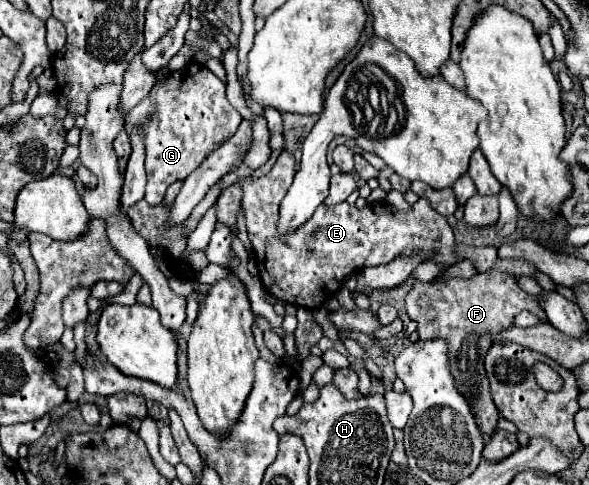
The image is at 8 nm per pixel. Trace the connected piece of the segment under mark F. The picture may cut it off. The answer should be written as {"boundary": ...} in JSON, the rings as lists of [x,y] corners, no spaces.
{"boundary":[[[485,271],[485,273],[477,273],[471,279],[443,279],[437,283],[415,283],[413,289],[407,293],[405,297],[405,305],[407,305],[407,315],[417,321],[417,331],[419,331],[419,339],[421,341],[429,341],[429,339],[443,339],[449,347],[447,355],[449,355],[449,367],[451,367],[451,375],[455,379],[455,387],[457,391],[469,401],[471,411],[475,415],[475,421],[483,433],[483,437],[491,437],[493,431],[497,429],[497,419],[499,419],[499,411],[495,407],[495,403],[491,401],[491,393],[489,393],[489,379],[485,375],[485,367],[483,367],[483,359],[485,353],[491,347],[491,335],[499,333],[501,329],[509,327],[513,317],[519,311],[531,311],[541,323],[547,323],[545,311],[539,305],[539,301],[531,295],[527,295],[519,285],[517,279],[511,275],[501,275],[499,271]]]}

